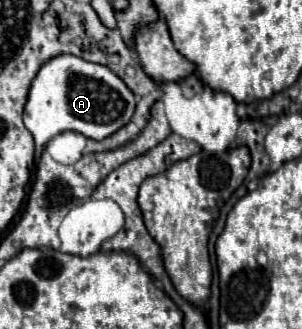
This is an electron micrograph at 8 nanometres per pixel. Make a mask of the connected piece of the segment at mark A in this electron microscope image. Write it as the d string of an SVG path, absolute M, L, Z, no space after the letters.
M56 55L38 69L30 83L24 125L34 135L36 155L40 155L46 143L62 131L76 131L98 141L112 135L130 121L134 107L134 93L108 67L88 63L76 55Z

